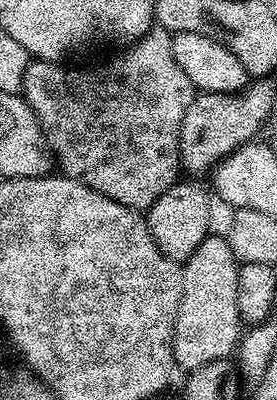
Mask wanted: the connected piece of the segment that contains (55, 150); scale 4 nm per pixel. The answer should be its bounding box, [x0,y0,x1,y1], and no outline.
[20,26,196,210]

